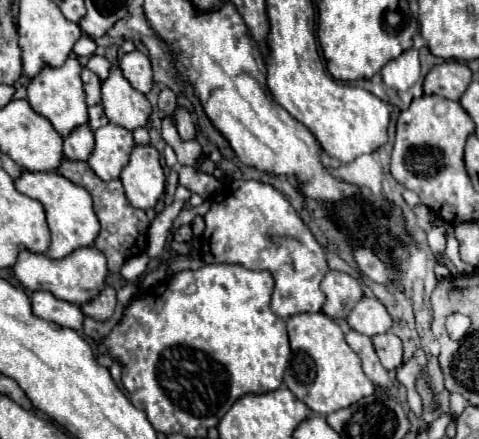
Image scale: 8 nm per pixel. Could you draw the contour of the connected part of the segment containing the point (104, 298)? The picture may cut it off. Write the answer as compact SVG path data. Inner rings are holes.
M106 285L92 301L82 305L82 311L86 315L94 317L96 321L108 321L112 317L114 309L116 309L116 291L110 285Z

